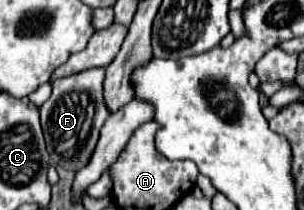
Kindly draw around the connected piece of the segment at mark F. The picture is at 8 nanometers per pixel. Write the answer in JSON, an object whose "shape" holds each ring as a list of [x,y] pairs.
{"shape":[[[93,67],[63,79],[55,79],[51,83],[53,93],[39,109],[41,109],[41,125],[43,125],[47,149],[55,165],[77,171],[81,165],[85,165],[85,161],[89,161],[95,143],[99,139],[99,129],[109,117],[101,93],[101,77],[105,77],[105,69]]]}

